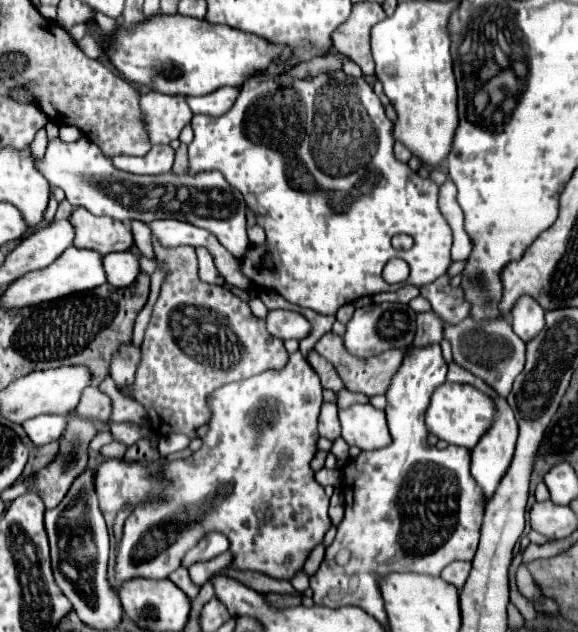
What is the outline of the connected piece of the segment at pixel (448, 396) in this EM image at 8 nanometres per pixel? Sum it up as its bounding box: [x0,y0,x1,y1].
[425,382,495,448]

